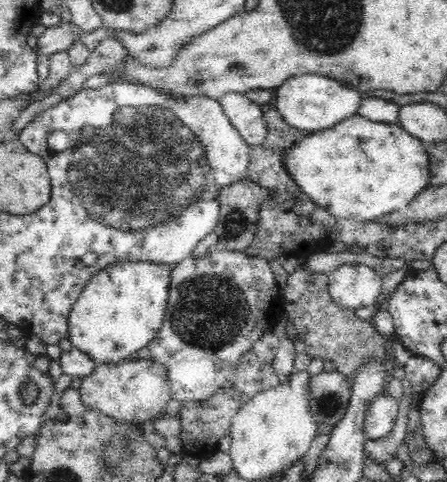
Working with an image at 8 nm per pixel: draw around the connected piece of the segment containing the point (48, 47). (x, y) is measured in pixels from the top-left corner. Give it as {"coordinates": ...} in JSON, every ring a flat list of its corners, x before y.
{"coordinates":[[70,23,61,24,58,27,46,27,44,33,37,40,35,53,39,55,51,55,59,51,67,51,74,43,76,37,82,37,80,28,77,25]]}

